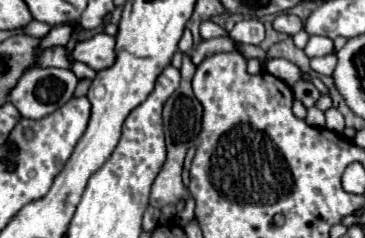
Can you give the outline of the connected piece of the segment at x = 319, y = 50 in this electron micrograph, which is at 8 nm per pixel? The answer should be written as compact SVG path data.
M310 36L306 48L304 48L306 56L326 56L326 54L332 54L334 52L334 42L326 36Z

